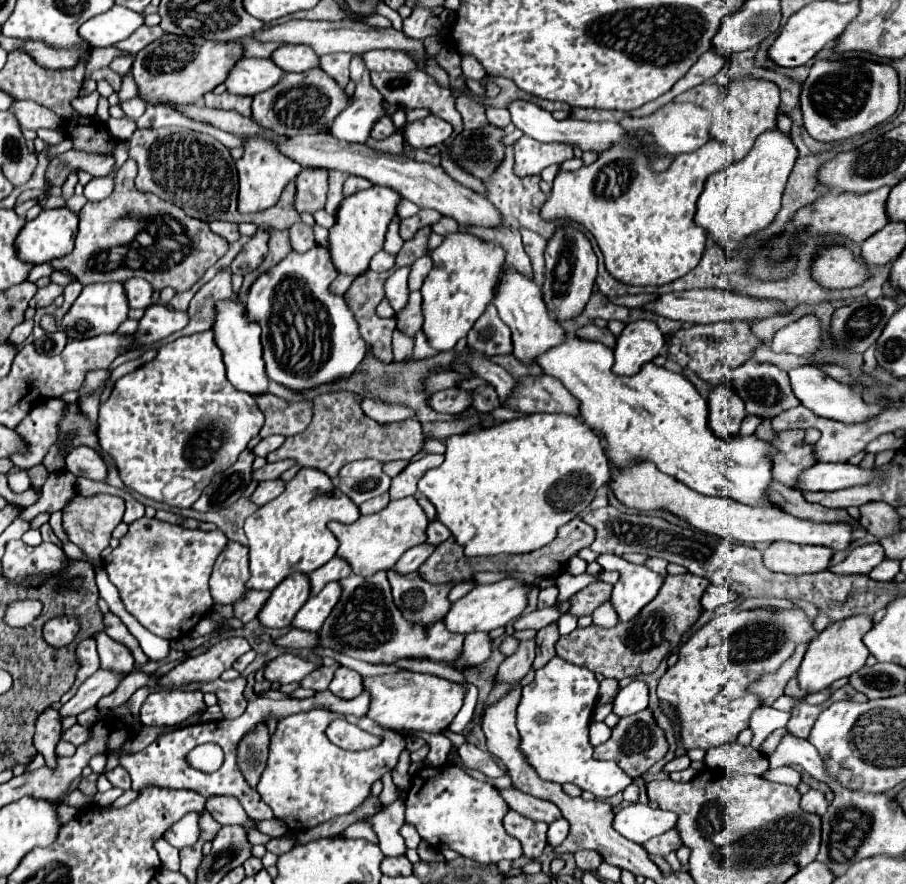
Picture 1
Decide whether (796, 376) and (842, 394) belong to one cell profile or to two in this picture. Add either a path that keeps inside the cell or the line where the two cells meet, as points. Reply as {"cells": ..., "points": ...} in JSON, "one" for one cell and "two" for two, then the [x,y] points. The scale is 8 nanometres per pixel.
{"cells":"one","points":[[824,392]]}

